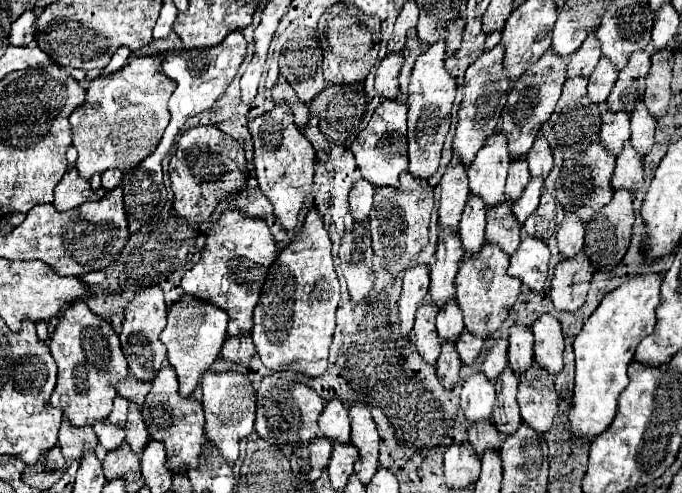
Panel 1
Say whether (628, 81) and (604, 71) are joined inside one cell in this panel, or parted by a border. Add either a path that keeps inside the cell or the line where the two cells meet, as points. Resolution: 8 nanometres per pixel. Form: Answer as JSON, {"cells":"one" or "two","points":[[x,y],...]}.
{"cells":"two","points":[[604,105],[607,101],[607,98],[609,97],[609,94],[611,93],[611,90],[613,89],[614,83],[617,81],[618,71]]}

